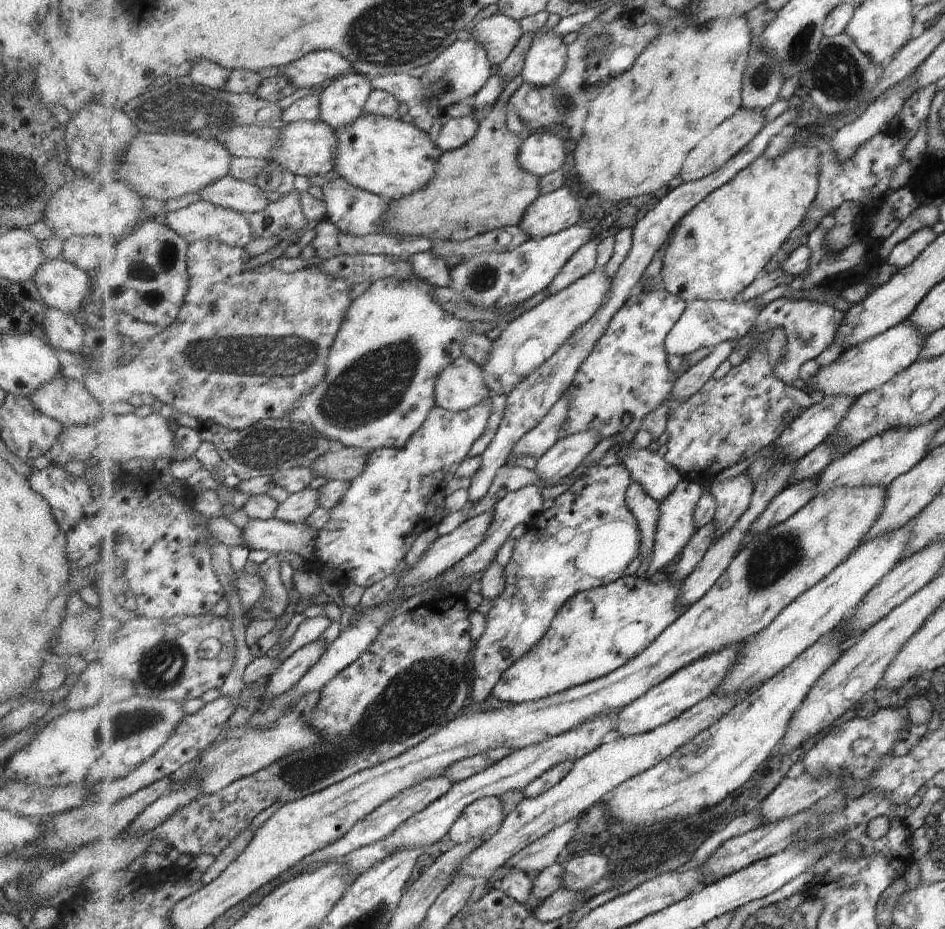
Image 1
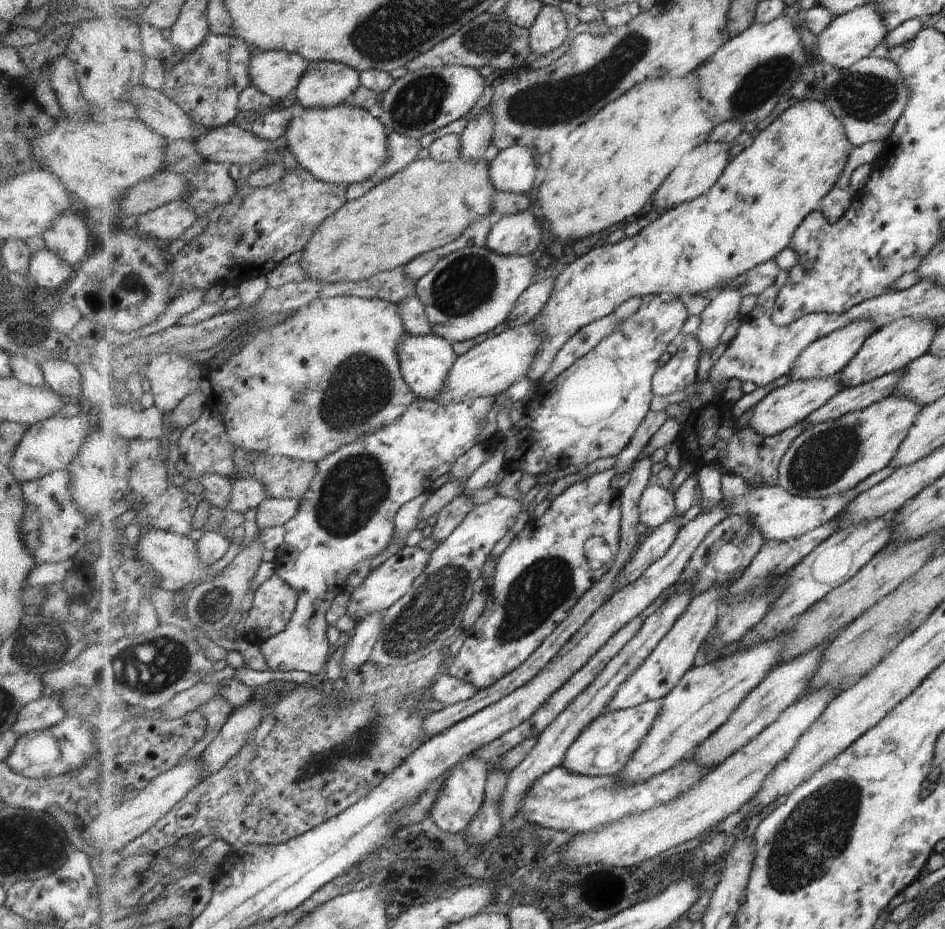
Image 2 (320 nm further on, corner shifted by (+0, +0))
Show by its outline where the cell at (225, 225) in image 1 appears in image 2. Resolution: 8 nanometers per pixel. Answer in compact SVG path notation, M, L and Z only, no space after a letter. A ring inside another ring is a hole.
M179 199L139 215L134 230L141 236L167 243L193 226L197 217L187 200Z

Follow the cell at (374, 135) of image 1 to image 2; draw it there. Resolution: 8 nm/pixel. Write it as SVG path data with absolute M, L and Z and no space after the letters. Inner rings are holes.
M347 102L327 108L304 108L288 124L285 138L297 163L329 183L349 186L370 179L388 157L388 135L379 117Z

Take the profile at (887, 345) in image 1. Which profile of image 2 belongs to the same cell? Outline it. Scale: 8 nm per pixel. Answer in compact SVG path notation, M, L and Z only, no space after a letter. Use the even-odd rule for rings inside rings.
M840 374L828 379L811 379L787 382L786 385L770 391L752 410L747 427L760 437L774 437L804 420L821 406L826 405L837 393L845 390L840 384Z

